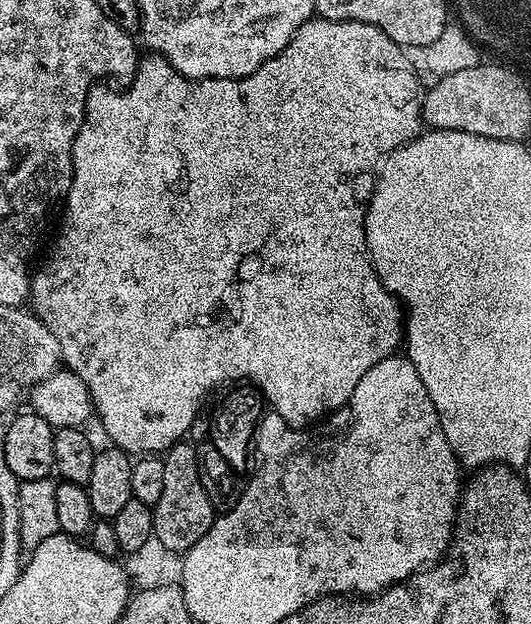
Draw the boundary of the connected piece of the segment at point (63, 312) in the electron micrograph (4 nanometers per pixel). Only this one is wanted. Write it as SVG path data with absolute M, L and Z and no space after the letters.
M318 16L312 17L310 22L301 24L289 40L289 44L277 56L265 60L257 72L253 72L244 78L186 78L177 68L173 68L164 58L158 56L147 56L140 61L139 69L135 72L135 78L130 84L124 85L119 90L110 90L110 85L96 84L91 87L87 103L85 104L85 116L77 136L73 140L73 180L65 199L63 210L63 227L59 230L59 239L51 250L51 255L43 262L40 270L34 271L31 279L31 292L29 295L30 309L39 319L47 325L49 332L57 338L59 345L59 357L66 369L72 370L85 384L85 388L91 397L91 405L97 418L103 421L103 430L111 437L110 441L132 456L155 456L160 452L166 452L177 442L184 441L188 437L187 429L195 422L203 401L207 398L210 390L223 386L226 382L235 382L238 378L248 378L260 386L262 397L265 399L272 411L283 417L288 426L296 428L307 428L320 420L326 419L327 415L341 409L353 396L353 388L361 381L361 376L373 368L381 360L392 357L395 350L400 349L405 338L405 314L401 309L399 299L387 293L387 289L381 284L377 272L371 263L371 257L367 255L367 241L365 240L365 216L367 215L367 203L370 199L372 189L376 180L377 167L383 159L391 154L397 147L405 145L419 137L424 129L423 121L423 96L425 93L424 83L419 83L419 74L415 71L413 63L407 59L408 51L398 46L381 28L364 22L334 22L328 18Z

